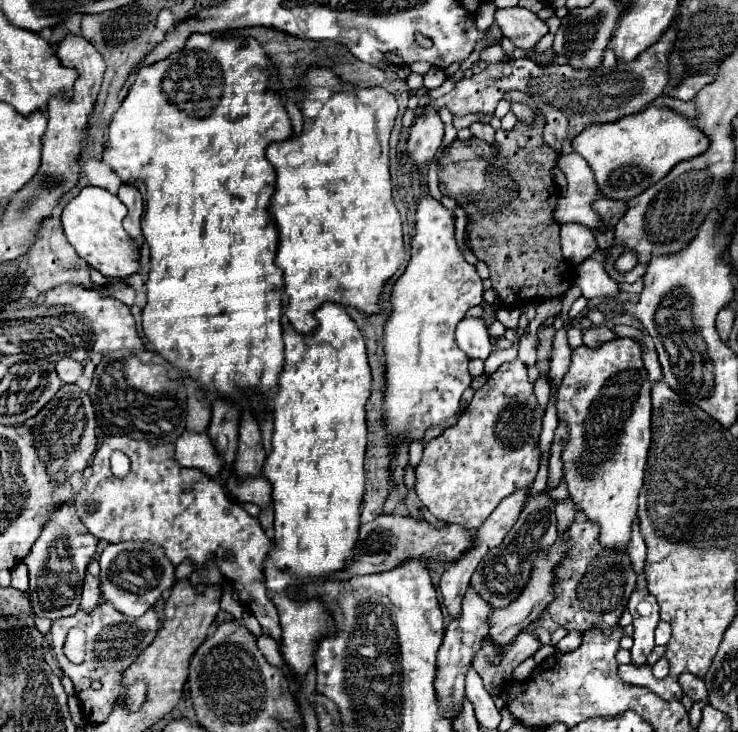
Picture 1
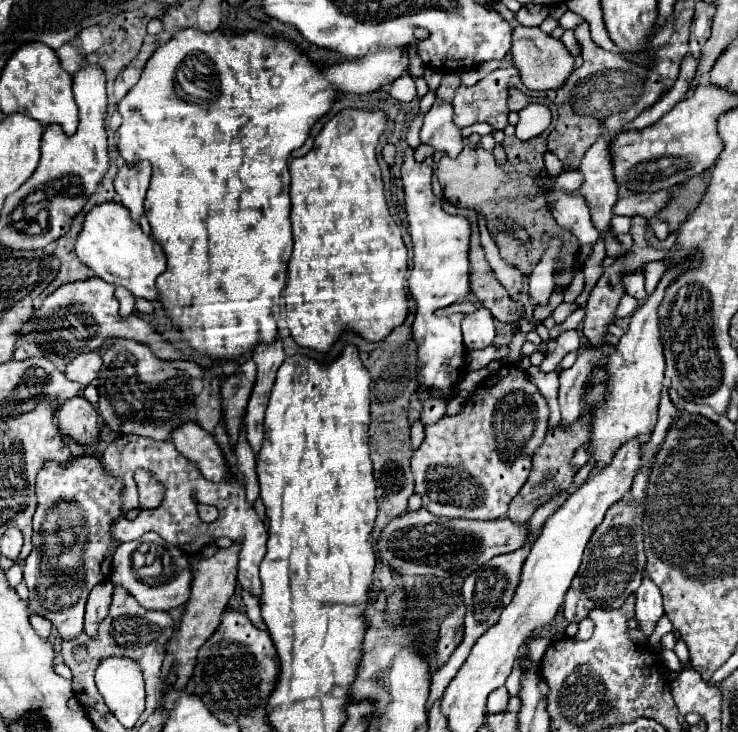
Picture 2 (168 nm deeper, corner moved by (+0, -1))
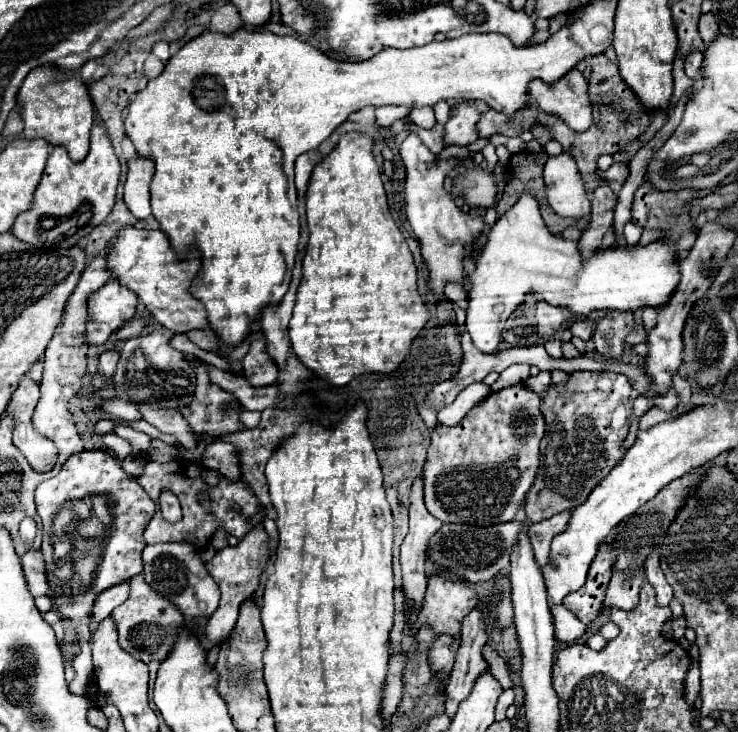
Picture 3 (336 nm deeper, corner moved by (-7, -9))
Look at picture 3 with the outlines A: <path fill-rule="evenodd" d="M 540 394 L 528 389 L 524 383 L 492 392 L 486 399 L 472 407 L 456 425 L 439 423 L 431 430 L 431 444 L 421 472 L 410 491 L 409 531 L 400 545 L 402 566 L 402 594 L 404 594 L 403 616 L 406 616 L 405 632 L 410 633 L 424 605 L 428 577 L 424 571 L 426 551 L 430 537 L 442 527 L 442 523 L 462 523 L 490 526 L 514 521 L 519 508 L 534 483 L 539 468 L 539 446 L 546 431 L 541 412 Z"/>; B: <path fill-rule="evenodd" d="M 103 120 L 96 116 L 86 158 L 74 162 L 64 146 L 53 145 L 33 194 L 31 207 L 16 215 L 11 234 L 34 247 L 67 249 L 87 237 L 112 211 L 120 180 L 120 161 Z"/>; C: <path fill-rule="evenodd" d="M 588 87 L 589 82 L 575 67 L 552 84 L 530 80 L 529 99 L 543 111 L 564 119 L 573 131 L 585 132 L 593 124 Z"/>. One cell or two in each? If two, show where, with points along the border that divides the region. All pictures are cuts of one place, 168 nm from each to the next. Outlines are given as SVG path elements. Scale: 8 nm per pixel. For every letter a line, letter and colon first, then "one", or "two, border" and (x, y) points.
A: two, border (421, 477), (422, 499), (425, 507), (442, 522)
B: one
C: one

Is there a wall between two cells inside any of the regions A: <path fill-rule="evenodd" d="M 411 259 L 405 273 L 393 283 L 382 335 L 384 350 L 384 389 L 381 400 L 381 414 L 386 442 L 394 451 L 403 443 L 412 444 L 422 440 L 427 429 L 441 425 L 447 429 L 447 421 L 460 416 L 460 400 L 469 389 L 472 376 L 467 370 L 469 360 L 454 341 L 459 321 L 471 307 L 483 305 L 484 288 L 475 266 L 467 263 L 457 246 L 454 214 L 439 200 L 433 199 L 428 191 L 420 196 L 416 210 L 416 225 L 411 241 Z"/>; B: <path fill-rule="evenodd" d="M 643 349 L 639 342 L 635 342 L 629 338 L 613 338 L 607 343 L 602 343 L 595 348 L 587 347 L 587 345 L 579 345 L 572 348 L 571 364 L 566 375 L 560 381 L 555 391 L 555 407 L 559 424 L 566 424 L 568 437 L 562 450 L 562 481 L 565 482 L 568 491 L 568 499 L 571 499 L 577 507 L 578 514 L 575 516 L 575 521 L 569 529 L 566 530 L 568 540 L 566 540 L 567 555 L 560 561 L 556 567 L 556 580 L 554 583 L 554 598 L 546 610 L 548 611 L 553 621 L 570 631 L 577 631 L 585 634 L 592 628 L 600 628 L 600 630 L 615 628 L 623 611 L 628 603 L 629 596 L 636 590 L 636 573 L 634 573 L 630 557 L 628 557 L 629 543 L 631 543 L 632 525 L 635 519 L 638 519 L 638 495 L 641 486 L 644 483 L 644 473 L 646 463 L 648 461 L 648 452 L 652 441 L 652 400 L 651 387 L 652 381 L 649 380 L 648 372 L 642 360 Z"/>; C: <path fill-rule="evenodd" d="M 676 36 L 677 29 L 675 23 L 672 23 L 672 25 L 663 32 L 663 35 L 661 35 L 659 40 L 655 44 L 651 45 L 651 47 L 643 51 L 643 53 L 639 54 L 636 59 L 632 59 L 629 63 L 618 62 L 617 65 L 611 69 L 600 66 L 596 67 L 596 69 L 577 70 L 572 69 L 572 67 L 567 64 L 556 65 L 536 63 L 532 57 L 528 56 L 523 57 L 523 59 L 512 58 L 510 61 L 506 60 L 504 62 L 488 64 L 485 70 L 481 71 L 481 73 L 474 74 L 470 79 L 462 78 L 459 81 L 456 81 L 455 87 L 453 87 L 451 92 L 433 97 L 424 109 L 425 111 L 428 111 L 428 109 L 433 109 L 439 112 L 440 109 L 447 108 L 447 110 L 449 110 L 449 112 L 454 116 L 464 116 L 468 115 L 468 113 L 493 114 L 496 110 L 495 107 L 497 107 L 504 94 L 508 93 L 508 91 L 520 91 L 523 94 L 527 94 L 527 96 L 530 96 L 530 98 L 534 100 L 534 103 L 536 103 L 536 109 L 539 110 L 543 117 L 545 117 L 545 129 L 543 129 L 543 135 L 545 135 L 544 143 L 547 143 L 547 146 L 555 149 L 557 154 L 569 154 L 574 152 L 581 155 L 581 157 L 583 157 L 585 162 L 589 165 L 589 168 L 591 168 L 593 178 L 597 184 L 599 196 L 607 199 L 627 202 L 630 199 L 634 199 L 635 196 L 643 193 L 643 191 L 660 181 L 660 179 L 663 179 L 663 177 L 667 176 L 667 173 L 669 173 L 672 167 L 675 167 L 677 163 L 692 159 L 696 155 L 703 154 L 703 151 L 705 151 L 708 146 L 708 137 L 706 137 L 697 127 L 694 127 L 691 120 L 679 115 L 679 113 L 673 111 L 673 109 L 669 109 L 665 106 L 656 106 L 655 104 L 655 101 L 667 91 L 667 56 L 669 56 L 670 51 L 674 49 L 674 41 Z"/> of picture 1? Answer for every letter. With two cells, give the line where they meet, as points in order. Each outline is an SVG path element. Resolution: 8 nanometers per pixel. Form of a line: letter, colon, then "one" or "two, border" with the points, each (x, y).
A: one
B: two, border (578, 513), (581, 513), (598, 528), (597, 542), (601, 546), (627, 554)
C: two, border (654, 103), (614, 121), (593, 122), (585, 126), (570, 141), (572, 151)

